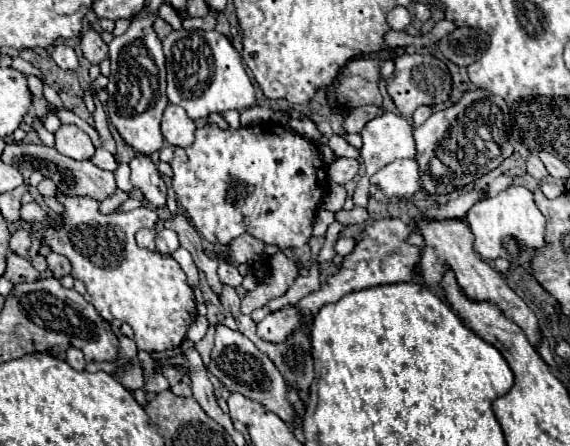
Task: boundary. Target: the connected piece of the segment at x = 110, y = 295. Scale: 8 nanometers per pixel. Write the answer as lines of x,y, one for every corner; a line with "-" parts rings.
61,195
59,201
65,207
63,217
59,219
59,227
33,231
33,237
39,241
49,241
51,251
65,255
71,261
71,275
85,283
87,293
85,299
93,303
93,307
99,311
99,315
105,321
119,319
123,323
129,323
133,329
133,341
139,349
153,353
153,351
167,351
175,349
183,343
185,333
189,325
197,317
195,297
193,289
185,281
185,273
179,267
179,263
173,257
153,253
149,249
141,249
135,241
135,235
139,229
151,229
157,223
155,211
129,211
129,213
99,213
99,203
91,197
67,197

